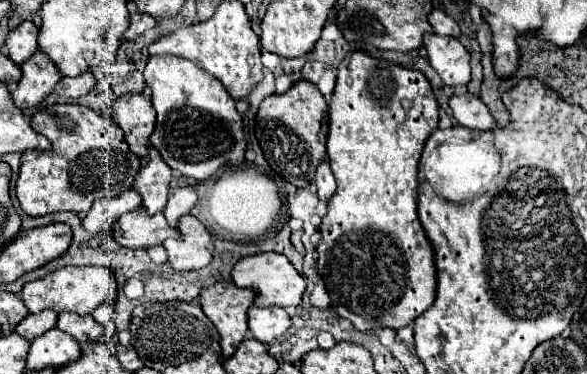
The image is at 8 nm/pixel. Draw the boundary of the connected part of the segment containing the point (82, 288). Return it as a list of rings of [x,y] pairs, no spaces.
[[[63,267],[43,279],[27,283],[21,291],[21,299],[31,313],[53,309],[57,313],[69,311],[77,315],[91,315],[97,305],[117,301],[115,271],[107,267]]]

